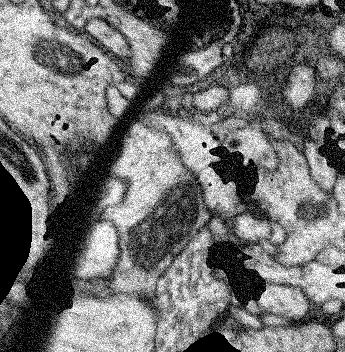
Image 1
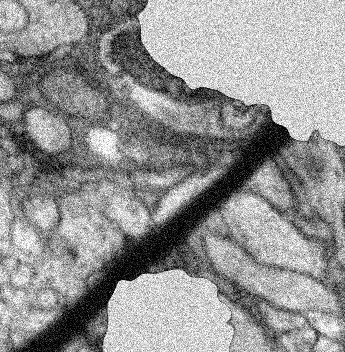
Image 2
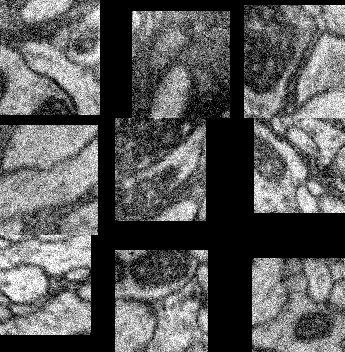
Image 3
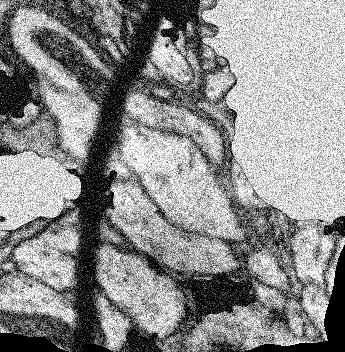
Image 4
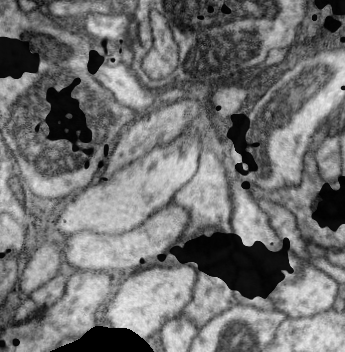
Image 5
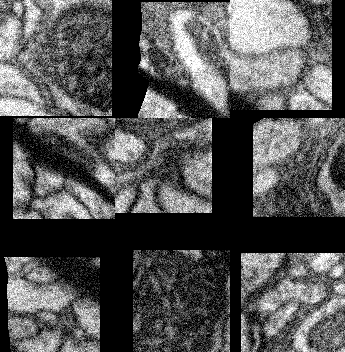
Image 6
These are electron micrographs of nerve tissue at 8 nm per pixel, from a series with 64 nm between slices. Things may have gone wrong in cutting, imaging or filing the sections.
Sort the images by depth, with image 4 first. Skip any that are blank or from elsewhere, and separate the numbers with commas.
4, 5, 6, 3, 1, 2

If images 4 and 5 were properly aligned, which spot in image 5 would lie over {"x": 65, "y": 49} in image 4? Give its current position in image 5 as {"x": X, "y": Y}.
{"x": 310, "y": 83}

